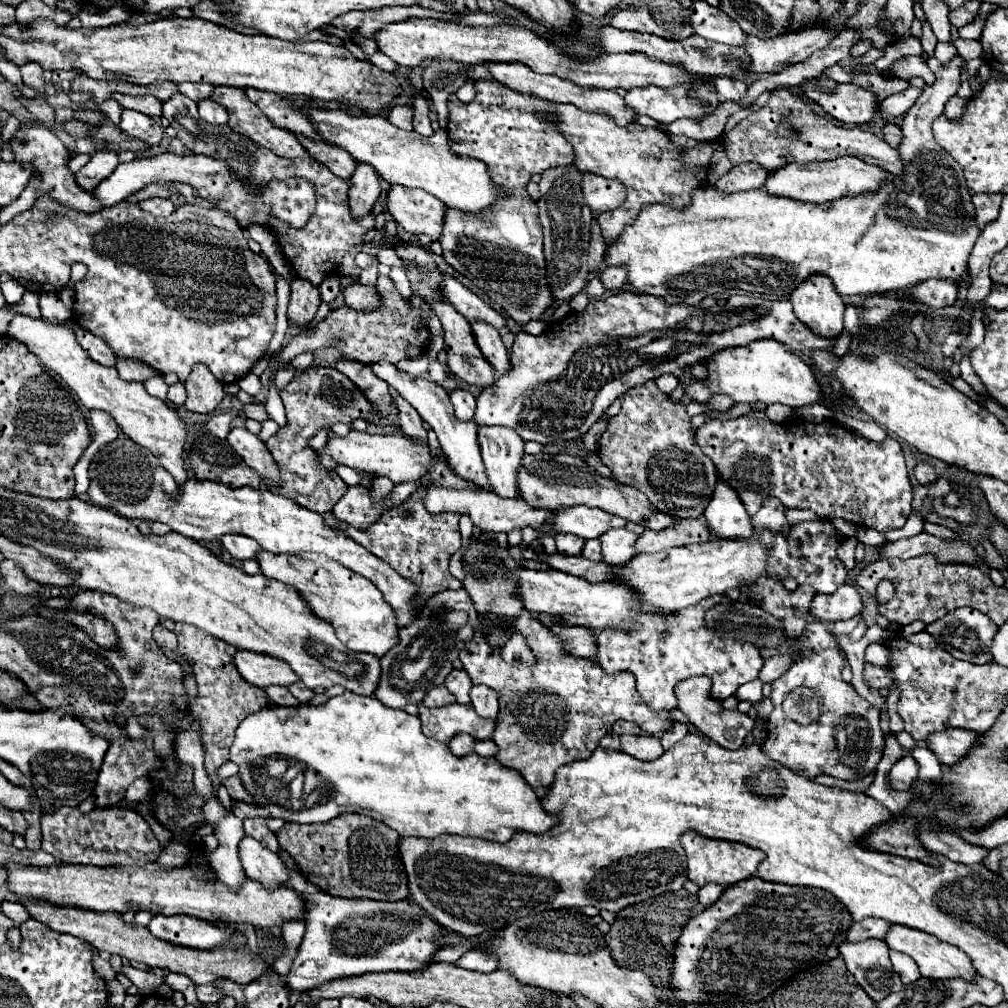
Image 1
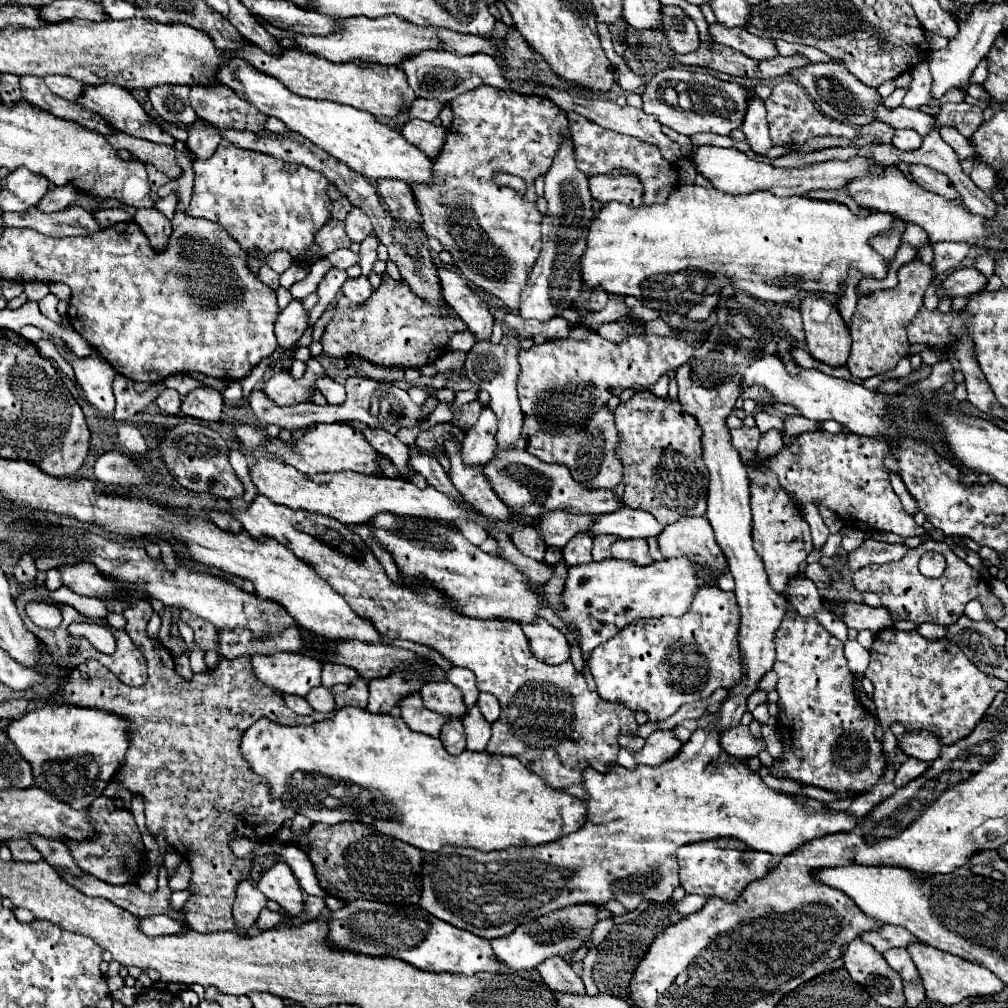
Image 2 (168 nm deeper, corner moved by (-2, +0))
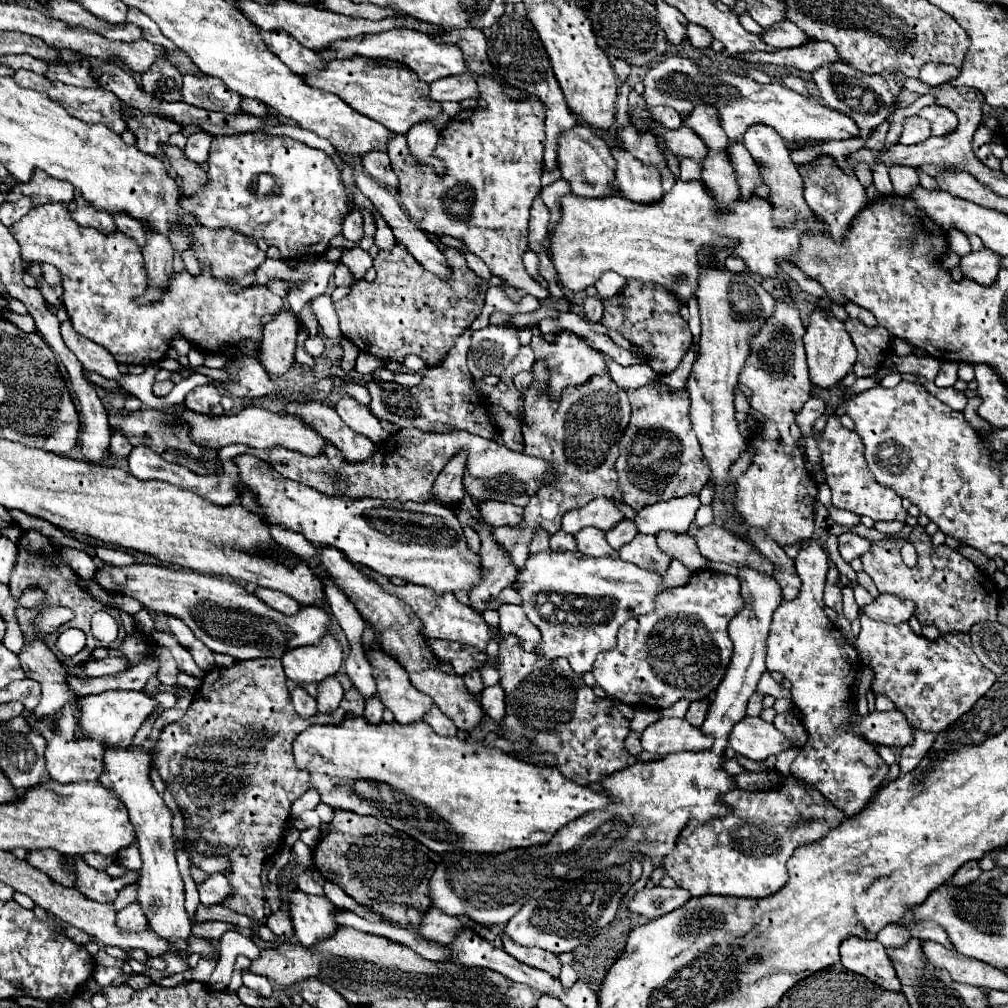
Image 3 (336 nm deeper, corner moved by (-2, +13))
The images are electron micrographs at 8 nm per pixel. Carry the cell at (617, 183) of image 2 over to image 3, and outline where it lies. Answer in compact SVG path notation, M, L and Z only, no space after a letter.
M613 148L613 156L617 160L615 178L621 188L621 196L639 204L653 204L663 198L661 174L653 166L645 166L635 156L625 150Z

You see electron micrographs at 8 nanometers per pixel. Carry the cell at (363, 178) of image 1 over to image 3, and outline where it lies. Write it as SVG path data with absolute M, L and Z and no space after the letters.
M351 210L345 218L343 218L343 232L345 240L349 242L359 242L363 238L363 218L359 214L359 210Z

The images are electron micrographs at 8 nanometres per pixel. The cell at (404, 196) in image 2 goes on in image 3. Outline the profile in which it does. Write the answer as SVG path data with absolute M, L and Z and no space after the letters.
M371 150L371 152L367 152L367 154L361 156L361 164L367 170L367 174L371 178L375 178L379 184L397 190L397 182L399 180L395 178L395 172L391 170L391 166L387 162L387 152Z

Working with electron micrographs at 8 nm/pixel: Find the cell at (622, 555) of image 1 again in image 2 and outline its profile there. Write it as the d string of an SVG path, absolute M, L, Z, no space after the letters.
M617 539L611 545L611 555L615 559L631 559L639 565L653 563L653 557L649 555L649 547L645 539Z

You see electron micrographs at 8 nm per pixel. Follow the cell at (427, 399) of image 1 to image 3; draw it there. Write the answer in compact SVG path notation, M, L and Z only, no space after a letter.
M483 502L479 506L479 514L483 514L483 522L491 526L511 526L521 528L523 524L523 508L501 504L501 502Z

